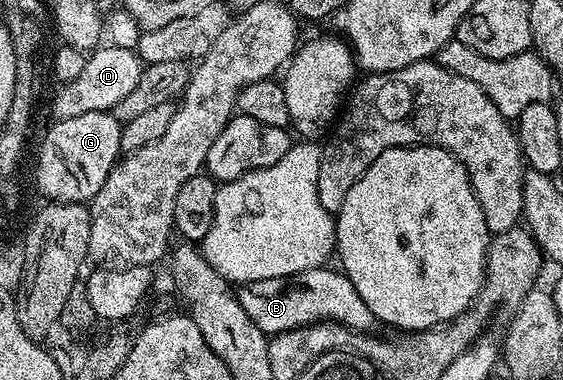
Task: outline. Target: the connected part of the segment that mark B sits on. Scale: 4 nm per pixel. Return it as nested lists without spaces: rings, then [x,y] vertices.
[[[323,267],[309,269],[291,277],[262,279],[243,284],[237,290],[238,302],[244,311],[248,311],[248,319],[260,327],[267,335],[287,333],[293,329],[303,329],[306,325],[316,325],[324,321],[332,321],[345,325],[355,331],[370,331],[376,322],[372,311],[368,311],[368,303],[360,299],[356,287],[346,278],[345,273],[337,268]]]

